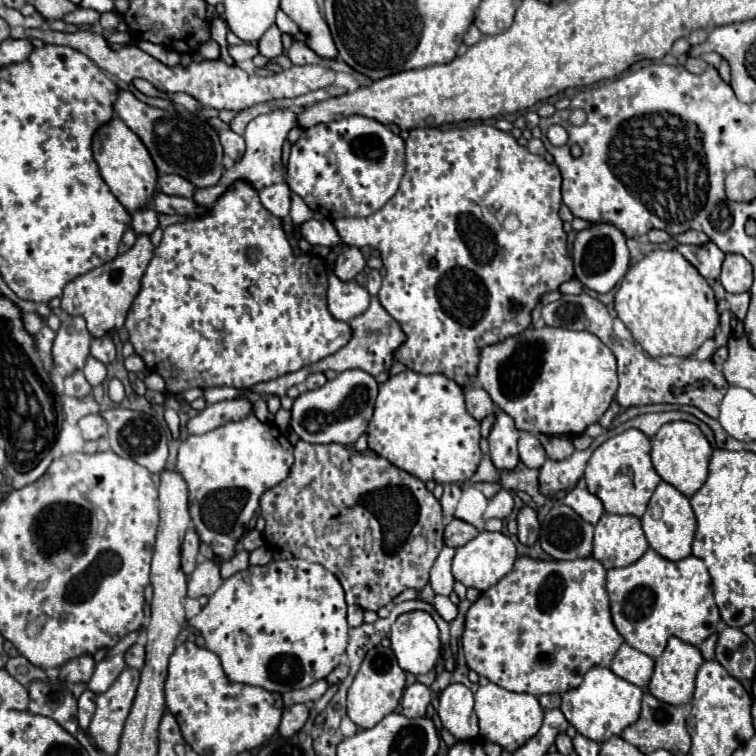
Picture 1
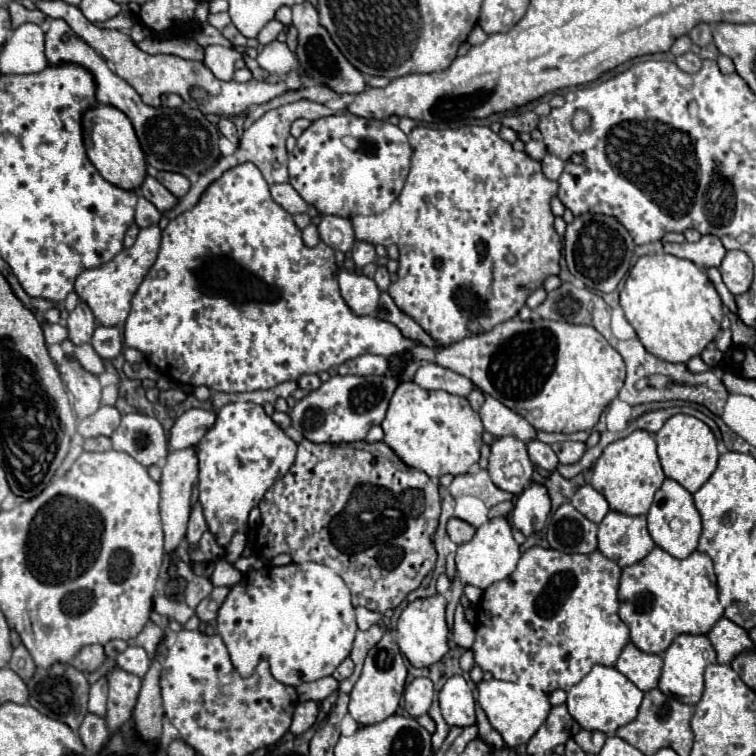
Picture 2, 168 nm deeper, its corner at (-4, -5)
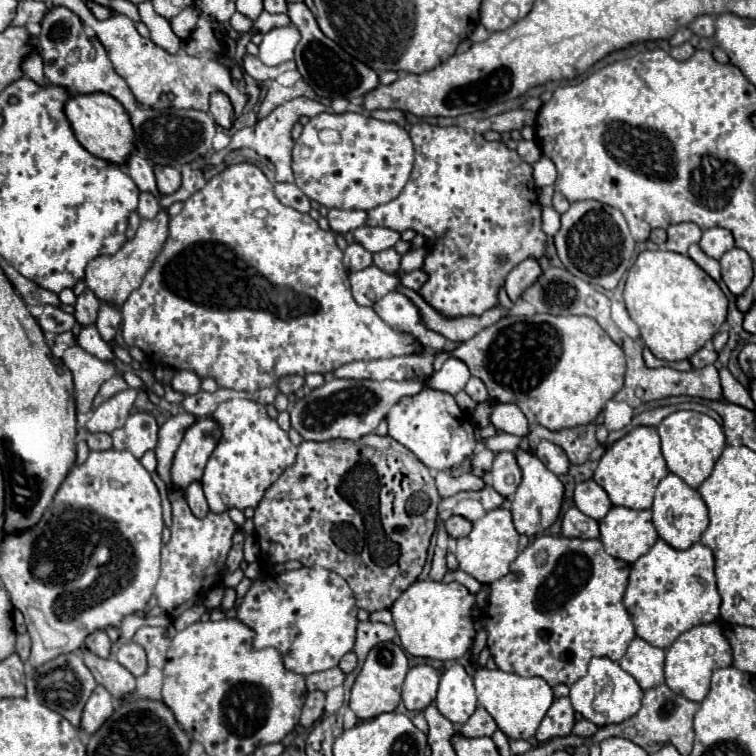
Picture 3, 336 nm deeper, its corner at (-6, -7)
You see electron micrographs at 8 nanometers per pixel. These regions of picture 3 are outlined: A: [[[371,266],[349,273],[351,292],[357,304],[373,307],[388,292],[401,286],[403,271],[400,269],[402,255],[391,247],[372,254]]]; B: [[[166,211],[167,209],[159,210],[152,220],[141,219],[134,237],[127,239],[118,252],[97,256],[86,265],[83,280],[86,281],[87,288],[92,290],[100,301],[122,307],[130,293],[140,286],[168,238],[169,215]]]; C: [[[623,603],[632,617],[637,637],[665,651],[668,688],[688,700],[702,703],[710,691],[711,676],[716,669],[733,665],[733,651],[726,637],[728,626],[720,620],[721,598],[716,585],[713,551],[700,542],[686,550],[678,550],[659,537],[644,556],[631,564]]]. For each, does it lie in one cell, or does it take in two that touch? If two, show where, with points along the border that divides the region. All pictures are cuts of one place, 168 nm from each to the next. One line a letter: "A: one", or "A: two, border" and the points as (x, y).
A: two, border (372, 263), (375, 263), (389, 273), (399, 269)
B: one
C: two, border (720, 620), (698, 623), (690, 627), (664, 650)

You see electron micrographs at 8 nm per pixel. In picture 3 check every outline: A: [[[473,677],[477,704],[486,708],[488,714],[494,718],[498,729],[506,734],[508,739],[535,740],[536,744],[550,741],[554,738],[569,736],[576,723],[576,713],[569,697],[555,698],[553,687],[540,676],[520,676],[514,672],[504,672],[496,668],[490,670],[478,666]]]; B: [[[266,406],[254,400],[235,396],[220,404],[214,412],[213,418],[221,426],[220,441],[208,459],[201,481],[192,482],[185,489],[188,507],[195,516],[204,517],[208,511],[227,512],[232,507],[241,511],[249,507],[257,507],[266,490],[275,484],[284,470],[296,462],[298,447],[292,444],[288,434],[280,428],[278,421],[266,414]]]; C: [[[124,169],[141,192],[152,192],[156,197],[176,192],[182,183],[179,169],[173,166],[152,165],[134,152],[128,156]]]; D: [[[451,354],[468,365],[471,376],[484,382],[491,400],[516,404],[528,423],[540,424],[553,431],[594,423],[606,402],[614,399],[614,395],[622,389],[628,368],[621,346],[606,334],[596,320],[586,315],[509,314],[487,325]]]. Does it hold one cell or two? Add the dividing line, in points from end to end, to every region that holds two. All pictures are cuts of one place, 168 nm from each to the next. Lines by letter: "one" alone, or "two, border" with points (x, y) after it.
A: two, border (555, 698), (540, 720), (533, 737), (534, 739)
B: two, border (201, 481), (201, 487), (209, 510)
C: two, border (153, 165), (152, 170), (159, 194)
D: one

